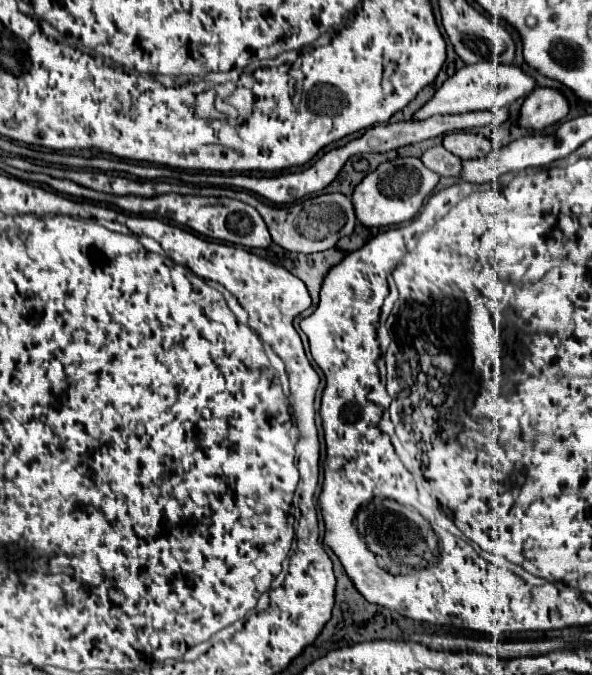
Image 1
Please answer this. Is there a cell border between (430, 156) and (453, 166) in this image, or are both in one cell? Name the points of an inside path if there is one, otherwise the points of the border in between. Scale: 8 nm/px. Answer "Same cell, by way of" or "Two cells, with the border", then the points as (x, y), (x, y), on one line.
Same cell, by way of (444, 153)

